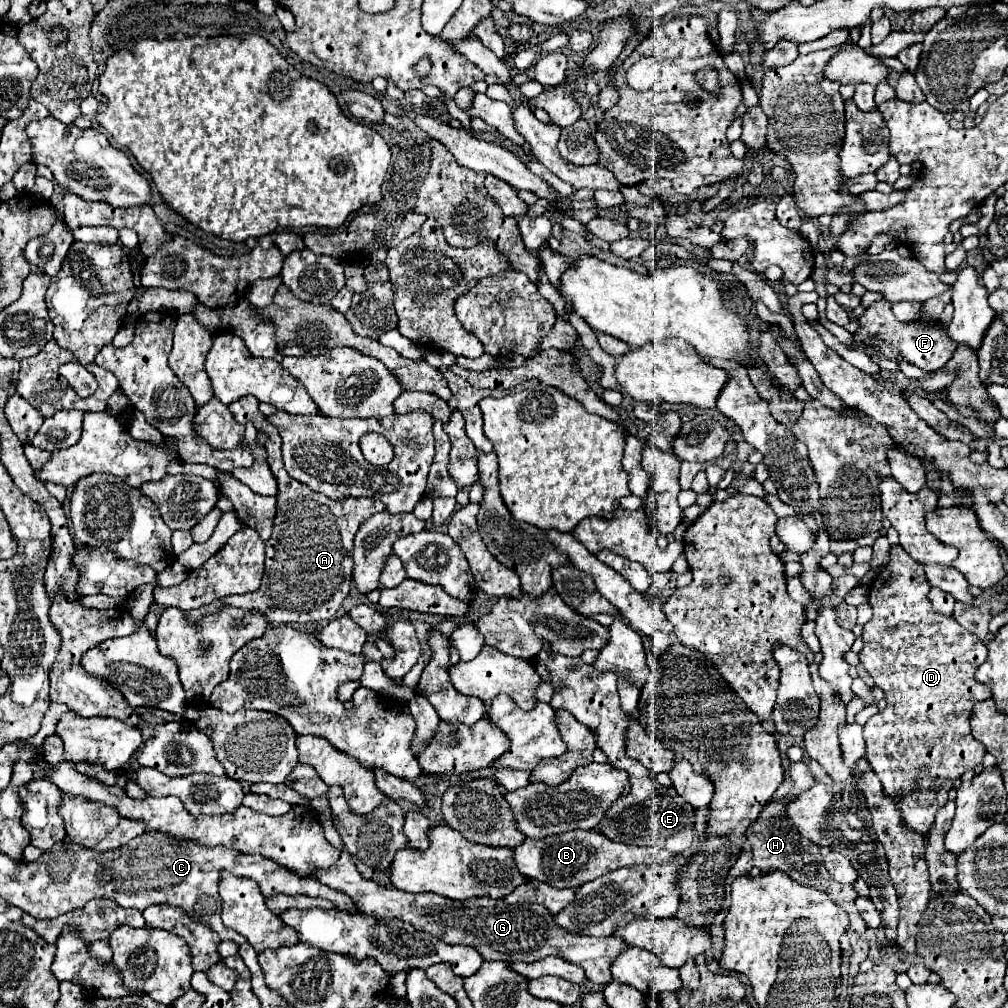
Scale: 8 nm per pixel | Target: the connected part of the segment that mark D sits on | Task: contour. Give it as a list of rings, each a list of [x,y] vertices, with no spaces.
[[[901,545],[891,547],[889,565],[877,573],[869,589],[873,619],[863,627],[865,647],[859,653],[863,667],[875,679],[877,687],[885,691],[887,699],[887,707],[865,723],[863,737],[867,741],[867,761],[877,773],[883,793],[895,799],[901,809],[903,805],[913,807],[911,815],[901,815],[901,823],[923,837],[929,835],[935,823],[935,813],[947,805],[947,793],[955,779],[977,767],[987,753],[983,743],[975,741],[969,731],[969,715],[975,703],[991,697],[991,689],[975,679],[977,667],[987,657],[987,647],[977,635],[963,629],[953,617],[937,615],[927,599],[929,589],[931,585],[927,579],[923,579],[923,567],[919,567],[919,563],[915,563],[901,549]]]

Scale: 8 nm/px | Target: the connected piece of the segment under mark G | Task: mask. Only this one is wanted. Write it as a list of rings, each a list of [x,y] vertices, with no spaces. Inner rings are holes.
[[[351,855],[341,857],[335,865],[323,871],[315,871],[315,877],[319,883],[345,893],[351,897],[355,907],[361,913],[371,915],[391,915],[397,917],[409,925],[413,925],[419,931],[427,931],[441,941],[449,945],[471,945],[479,951],[483,961],[539,961],[547,955],[563,957],[565,961],[583,967],[585,977],[595,985],[607,985],[611,981],[611,963],[627,949],[625,941],[621,937],[583,937],[583,935],[567,935],[567,931],[555,927],[553,915],[539,905],[521,903],[521,905],[509,905],[503,899],[467,899],[463,903],[435,897],[435,895],[415,895],[405,893],[391,887],[379,887],[373,881],[367,881],[361,877],[361,873],[355,867],[355,861]]]

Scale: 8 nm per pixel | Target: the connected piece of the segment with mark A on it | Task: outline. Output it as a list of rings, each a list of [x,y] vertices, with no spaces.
[[[253,395],[241,397],[229,405],[233,411],[233,417],[241,423],[251,421],[257,431],[263,431],[267,435],[267,463],[277,479],[277,515],[273,521],[271,537],[265,545],[267,559],[265,559],[265,575],[263,583],[257,591],[245,593],[245,595],[233,595],[223,601],[215,601],[207,607],[187,611],[187,619],[199,621],[205,613],[219,611],[219,607],[233,605],[243,609],[259,609],[267,611],[267,619],[271,623],[323,623],[331,621],[337,611],[341,609],[341,603],[349,595],[349,583],[351,583],[351,571],[353,571],[353,537],[359,529],[359,525],[385,509],[385,505],[379,499],[369,497],[347,497],[347,499],[327,499],[325,495],[319,495],[311,491],[309,487],[303,487],[301,483],[295,483],[287,471],[283,471],[281,463],[281,437],[275,431],[271,423],[267,423],[267,417],[259,411],[259,401]]]

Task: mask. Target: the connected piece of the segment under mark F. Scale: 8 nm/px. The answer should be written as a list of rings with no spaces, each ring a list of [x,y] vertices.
[[[877,301],[871,307],[865,309],[865,313],[859,317],[859,329],[853,333],[853,343],[857,345],[868,345],[868,339],[877,337],[883,342],[879,346],[871,346],[880,356],[896,361],[899,357],[901,360],[927,371],[939,371],[941,367],[945,367],[945,363],[953,357],[953,351],[957,349],[957,343],[953,339],[949,339],[947,331],[929,319],[919,319],[915,323],[903,323],[899,319],[895,319],[893,311],[891,311],[891,303],[887,301]]]

